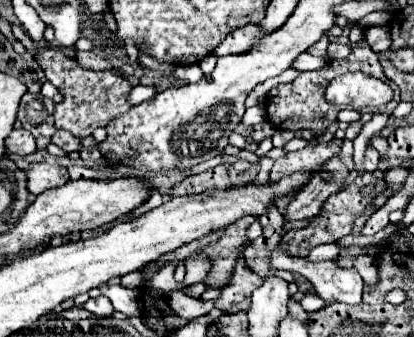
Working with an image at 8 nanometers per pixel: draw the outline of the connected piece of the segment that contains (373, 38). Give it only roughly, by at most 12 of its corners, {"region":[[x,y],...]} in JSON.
{"region":[[386,26],[364,32],[370,48],[380,54],[390,50],[390,32]]}

